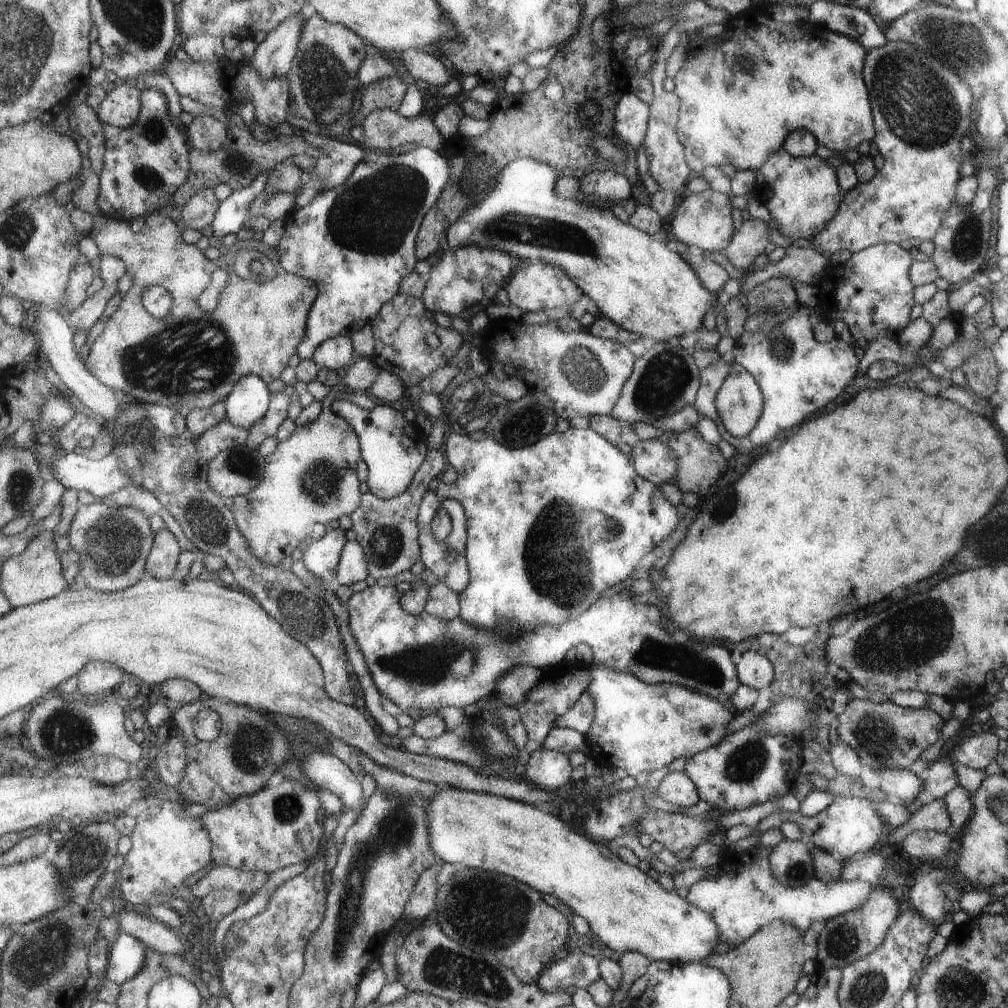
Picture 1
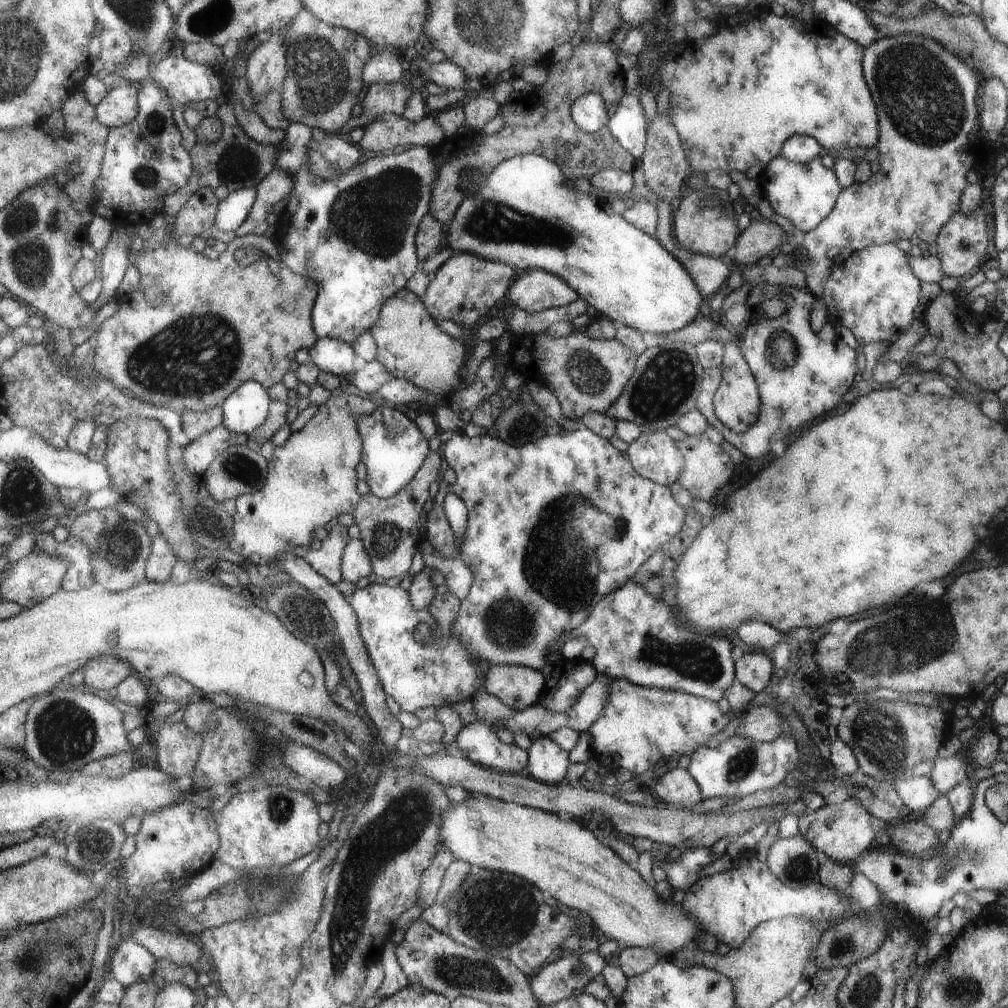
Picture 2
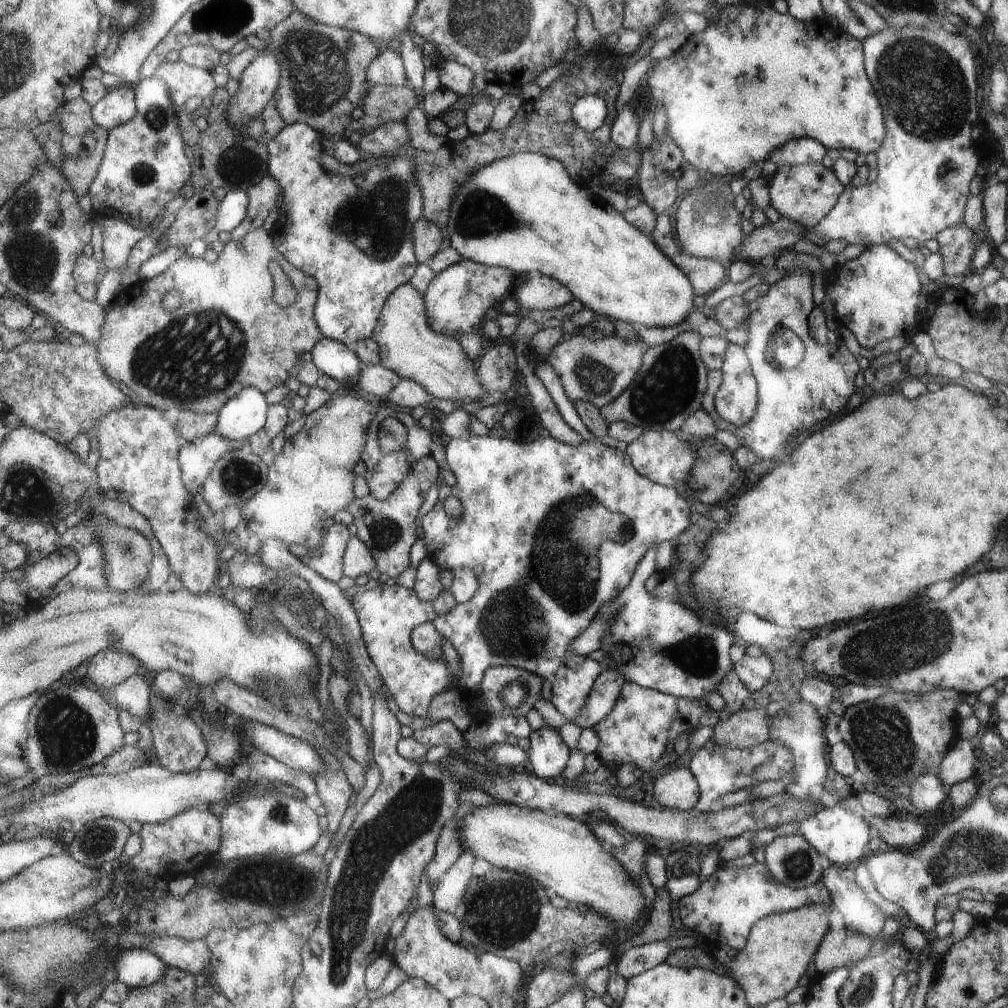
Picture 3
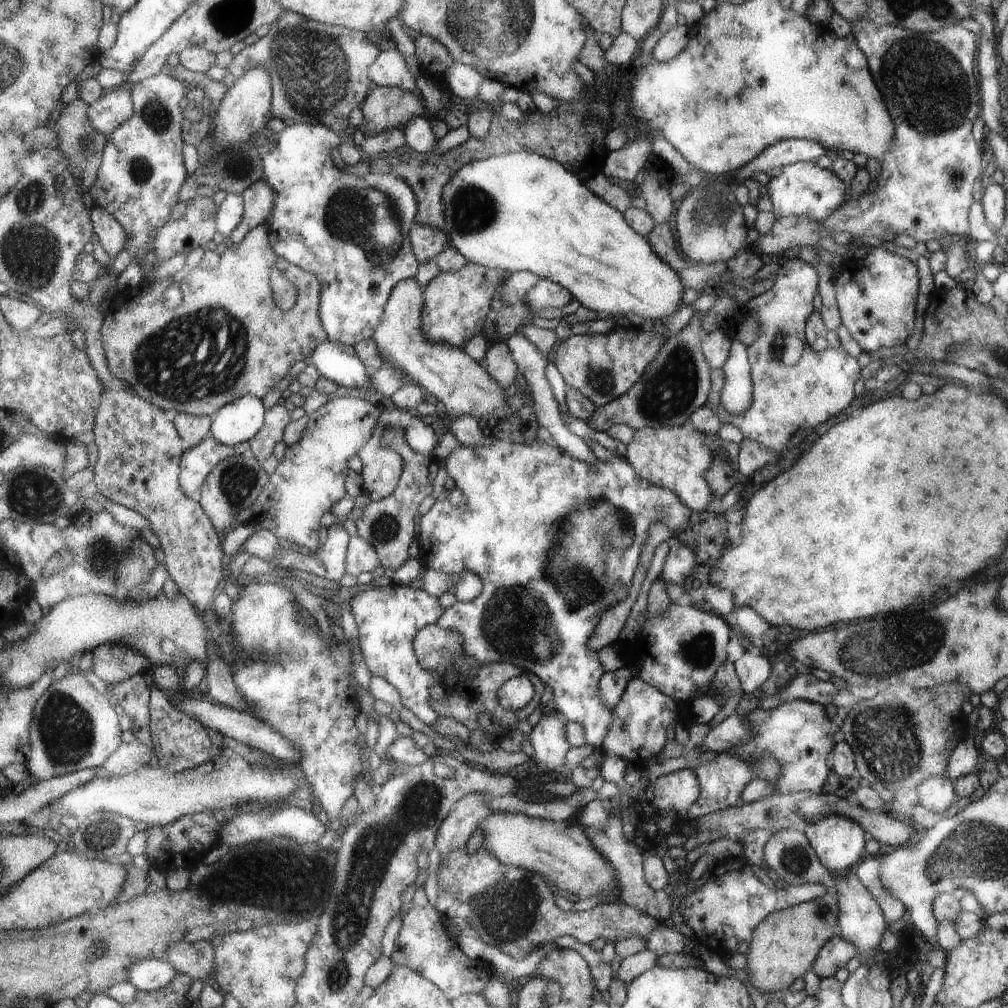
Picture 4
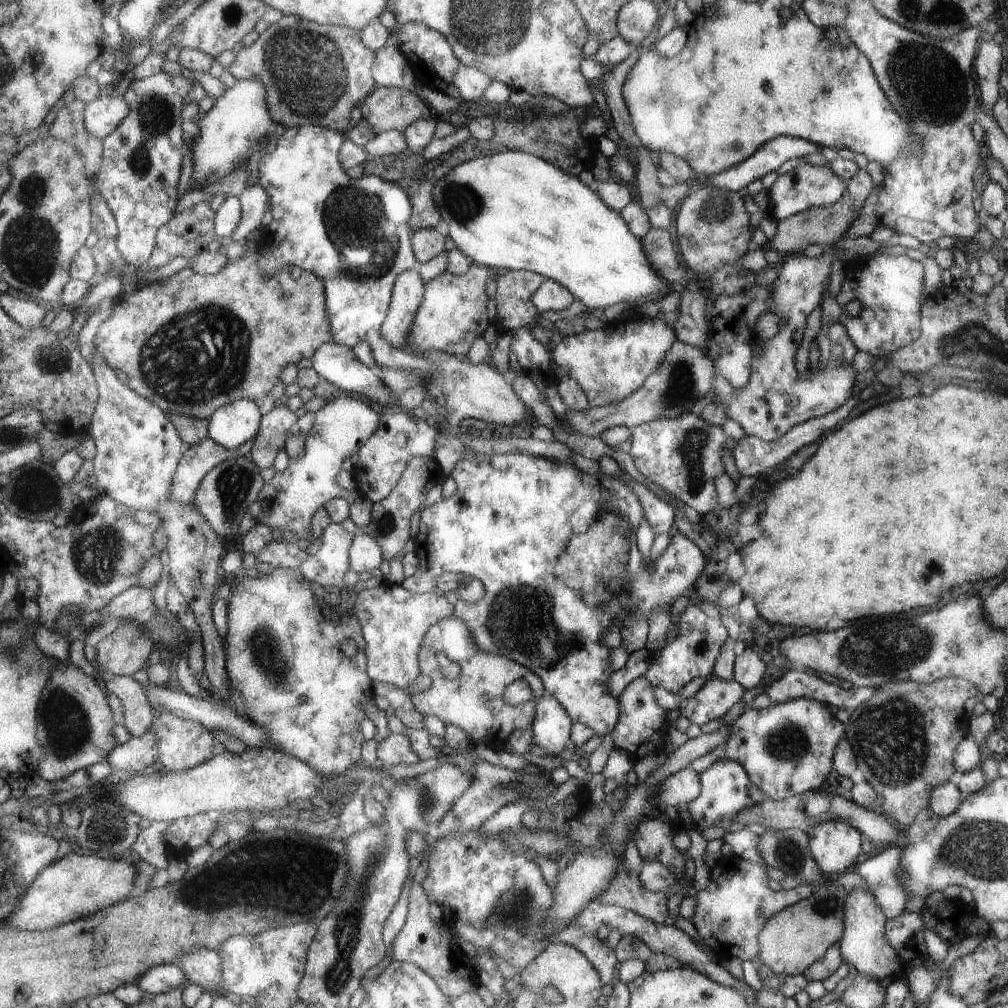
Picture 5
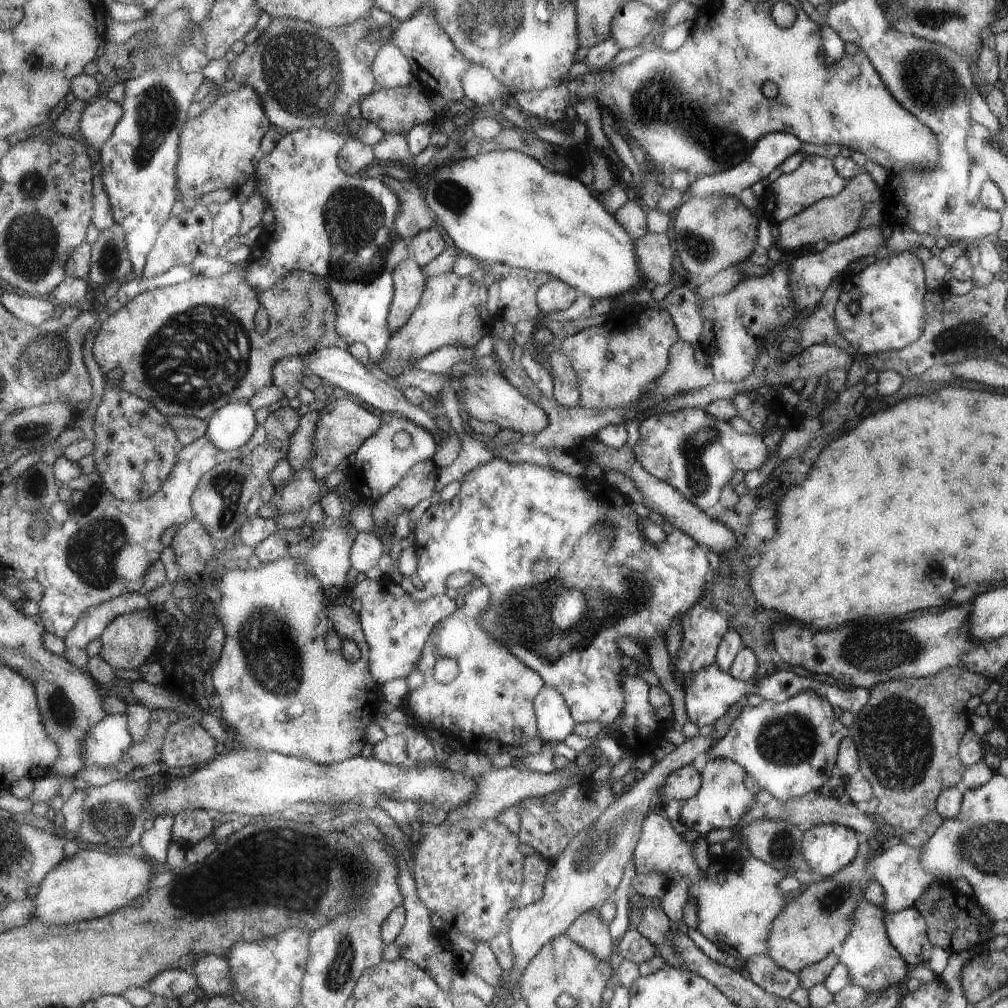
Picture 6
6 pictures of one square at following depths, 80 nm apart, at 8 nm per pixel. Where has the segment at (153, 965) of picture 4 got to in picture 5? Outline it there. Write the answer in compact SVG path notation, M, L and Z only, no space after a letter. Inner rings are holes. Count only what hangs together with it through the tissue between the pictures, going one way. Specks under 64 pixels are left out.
M163 963L151 967L149 971L142 975L137 982L137 986L145 993L162 994L169 992L171 988L183 984L188 986L190 981L185 971L177 964Z

